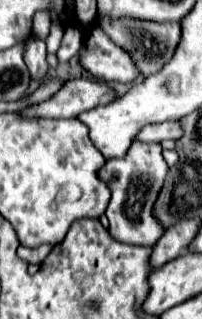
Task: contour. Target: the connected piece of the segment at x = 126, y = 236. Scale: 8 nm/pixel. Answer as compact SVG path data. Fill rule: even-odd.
M134 141L122 159L108 159L100 171L100 177L108 183L112 191L106 217L110 221L110 235L122 243L144 243L154 245L164 235L164 225L154 217L152 209L156 197L164 185L168 165L162 157L160 143Z

